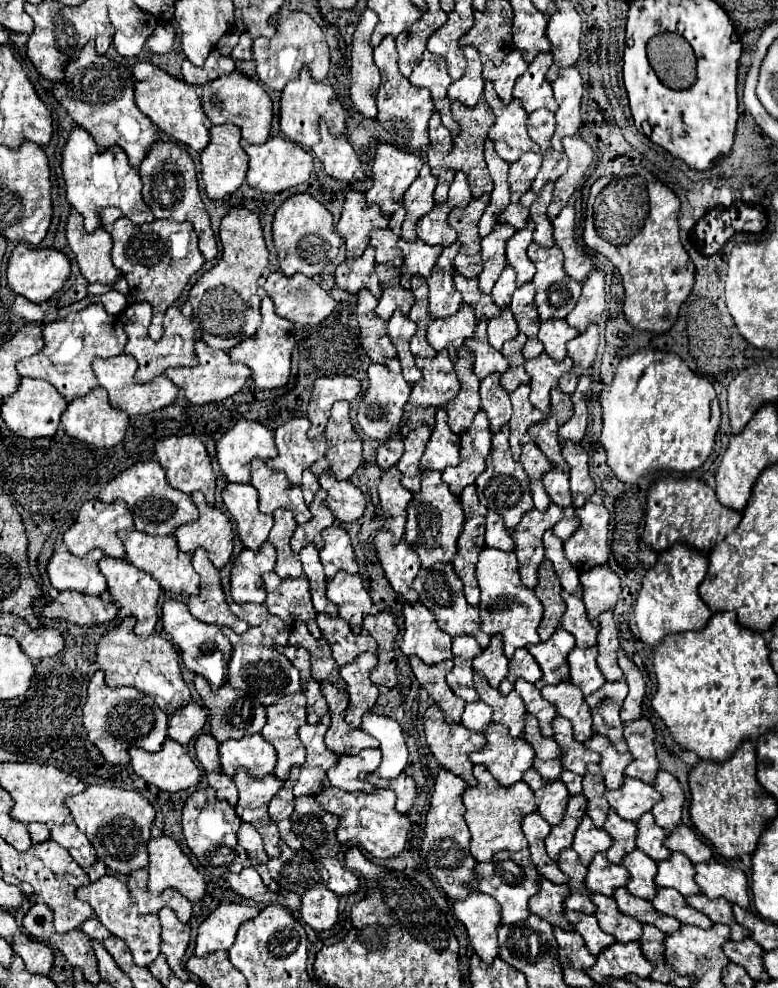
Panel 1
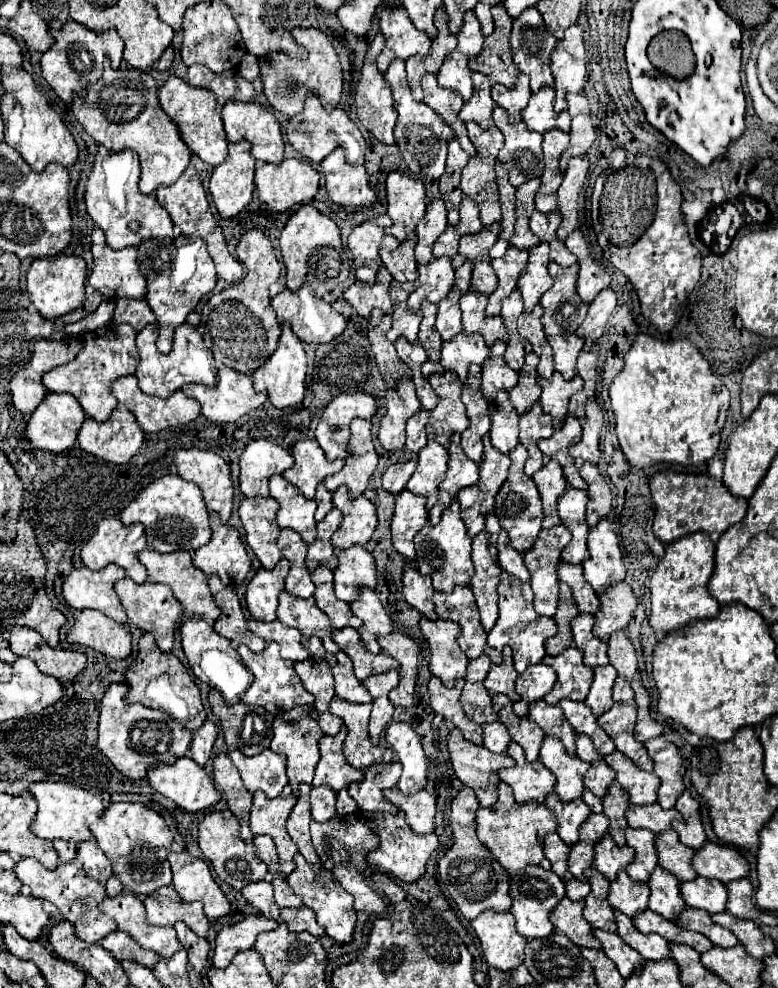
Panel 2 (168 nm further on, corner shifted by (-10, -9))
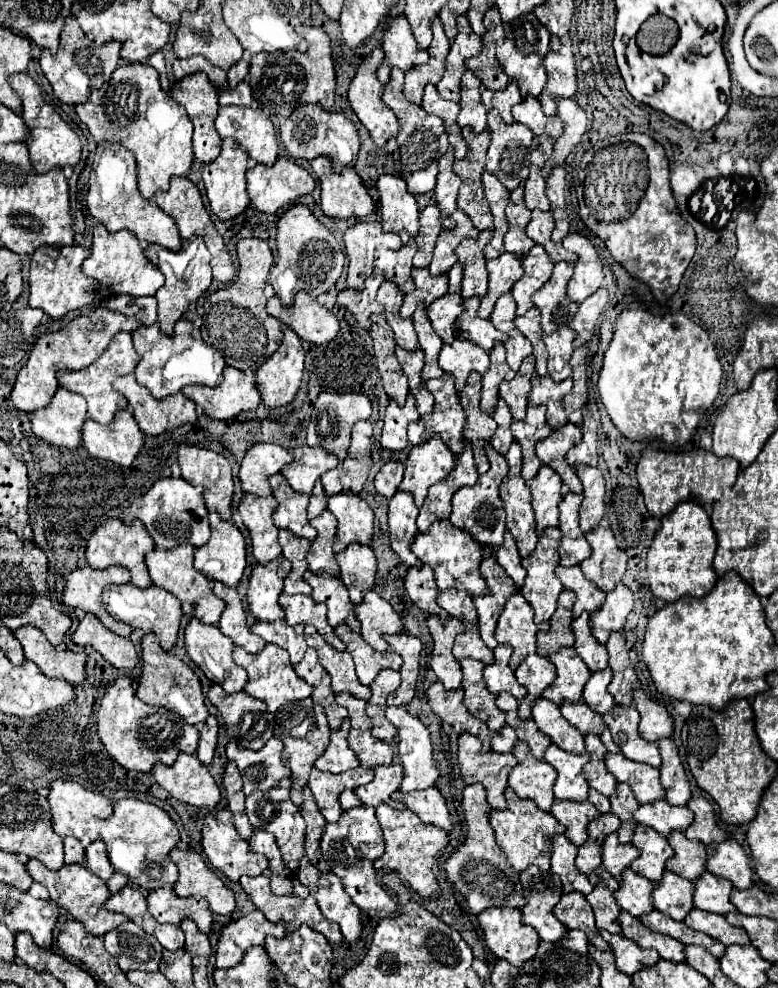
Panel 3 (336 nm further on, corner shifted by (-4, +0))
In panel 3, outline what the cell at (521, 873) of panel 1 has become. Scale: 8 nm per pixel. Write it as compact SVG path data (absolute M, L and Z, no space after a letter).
M528 867L520 873L520 883L528 905L522 907L524 923L538 929L540 939L556 943L568 931L552 913L562 897L562 883L556 873L544 873L538 867Z

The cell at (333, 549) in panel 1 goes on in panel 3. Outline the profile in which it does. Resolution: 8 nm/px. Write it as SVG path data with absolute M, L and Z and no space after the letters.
M348 545L346 551L336 555L340 565L340 581L350 591L350 601L358 605L364 591L370 591L376 581L376 557L368 545Z

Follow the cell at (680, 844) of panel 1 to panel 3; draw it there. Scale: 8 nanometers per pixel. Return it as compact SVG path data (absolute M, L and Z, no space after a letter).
M726 839L722 843L708 845L708 861L706 869L718 877L730 879L736 889L752 889L752 869L750 859L742 845L738 845L734 839Z

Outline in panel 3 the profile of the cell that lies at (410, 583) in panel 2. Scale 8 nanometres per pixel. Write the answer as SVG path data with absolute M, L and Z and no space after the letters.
M410 567L408 575L404 579L404 587L410 595L410 599L428 615L438 615L438 617L446 617L446 613L438 607L436 597L438 597L438 587L434 581L434 573L430 567Z

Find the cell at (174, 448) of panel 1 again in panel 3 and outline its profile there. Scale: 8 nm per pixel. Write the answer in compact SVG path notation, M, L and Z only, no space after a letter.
M182 445L178 449L178 463L182 479L192 485L204 487L204 499L208 511L216 511L226 521L232 517L234 481L230 461L214 451Z

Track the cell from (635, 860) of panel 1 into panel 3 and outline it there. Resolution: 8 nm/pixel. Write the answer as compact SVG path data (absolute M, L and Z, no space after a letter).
M664 871L664 879L656 883L654 889L654 907L666 915L670 915L674 921L684 921L684 917L692 911L692 889L694 883L688 879L682 879L680 875L672 871Z

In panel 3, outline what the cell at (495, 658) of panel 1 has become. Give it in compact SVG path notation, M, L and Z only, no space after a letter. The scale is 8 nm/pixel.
M498 645L498 647L494 649L496 661L484 669L484 681L486 681L486 687L488 687L490 693L498 695L498 693L502 693L502 691L508 691L508 693L512 693L518 701L522 701L522 699L526 697L526 689L516 681L514 671L508 667L510 655L512 655L512 647L508 647L508 645Z

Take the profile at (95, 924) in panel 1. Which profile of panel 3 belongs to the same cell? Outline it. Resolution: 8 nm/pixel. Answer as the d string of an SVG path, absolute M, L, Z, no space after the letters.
M128 921L104 935L106 951L116 957L120 969L128 971L158 971L162 947L156 937L144 933L136 923Z

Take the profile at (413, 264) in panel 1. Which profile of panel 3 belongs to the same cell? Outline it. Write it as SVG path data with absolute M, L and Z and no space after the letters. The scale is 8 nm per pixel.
M412 269L412 279L416 289L414 293L404 297L404 305L400 309L402 317L410 317L418 305L428 307L432 301L436 301L446 293L446 275L432 277L428 269Z

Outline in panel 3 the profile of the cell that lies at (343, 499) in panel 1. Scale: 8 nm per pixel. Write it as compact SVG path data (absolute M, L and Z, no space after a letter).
M338 493L328 497L328 511L338 519L338 535L334 551L342 553L350 543L370 545L374 533L372 507L354 493Z

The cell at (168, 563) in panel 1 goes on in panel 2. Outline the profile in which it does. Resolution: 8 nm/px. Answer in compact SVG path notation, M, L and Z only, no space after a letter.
M142 550L142 552L138 552L138 560L146 566L148 580L170 586L174 596L178 598L178 602L182 604L182 608L188 614L192 614L192 616L208 616L208 620L216 620L220 616L220 610L214 604L214 598L212 598L212 594L208 590L208 580L202 574L202 570L198 570L192 564L190 552L178 550L178 552L170 552L170 554L160 554L160 552L154 552L154 550Z

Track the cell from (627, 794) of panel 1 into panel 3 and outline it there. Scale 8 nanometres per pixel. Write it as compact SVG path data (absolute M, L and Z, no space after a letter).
M662 799L650 805L640 805L634 813L634 819L668 837L674 831L684 831L686 827L690 827L694 813L688 807L674 807Z

